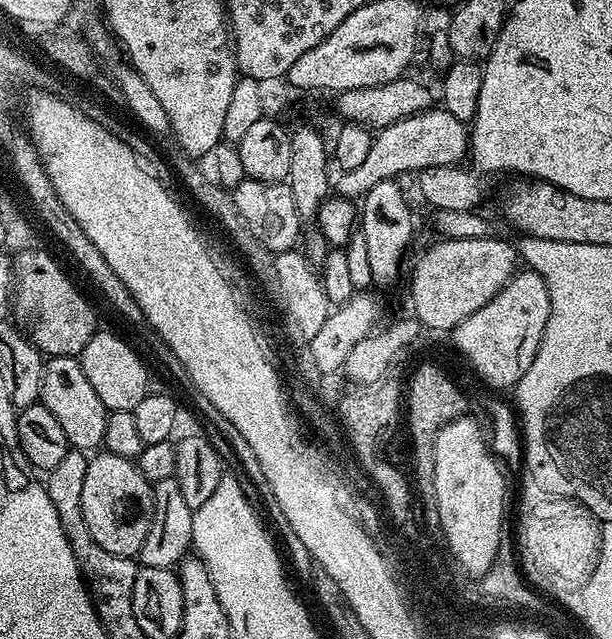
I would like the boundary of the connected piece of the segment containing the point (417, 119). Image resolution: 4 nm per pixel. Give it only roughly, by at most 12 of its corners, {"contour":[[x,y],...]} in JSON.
{"contour":[[443,106],[379,129],[356,169],[335,177],[362,198],[403,172],[459,165],[468,128]]}

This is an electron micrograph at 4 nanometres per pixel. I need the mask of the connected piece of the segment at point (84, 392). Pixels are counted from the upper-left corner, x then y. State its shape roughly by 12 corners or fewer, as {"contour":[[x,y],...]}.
{"contour":[[77,357],[45,363],[39,403],[69,445],[103,445],[110,413]]}

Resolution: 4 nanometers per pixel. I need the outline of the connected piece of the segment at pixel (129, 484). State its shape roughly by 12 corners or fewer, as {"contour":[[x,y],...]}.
{"contour":[[104,450],[89,459],[84,521],[94,542],[135,557],[153,481]]}

